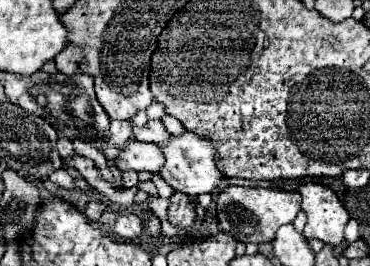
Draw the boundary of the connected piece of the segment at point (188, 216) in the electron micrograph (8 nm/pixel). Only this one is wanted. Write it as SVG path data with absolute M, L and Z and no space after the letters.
M176 191L168 199L168 221L176 229L190 229L196 221L196 201L192 201L186 193Z

